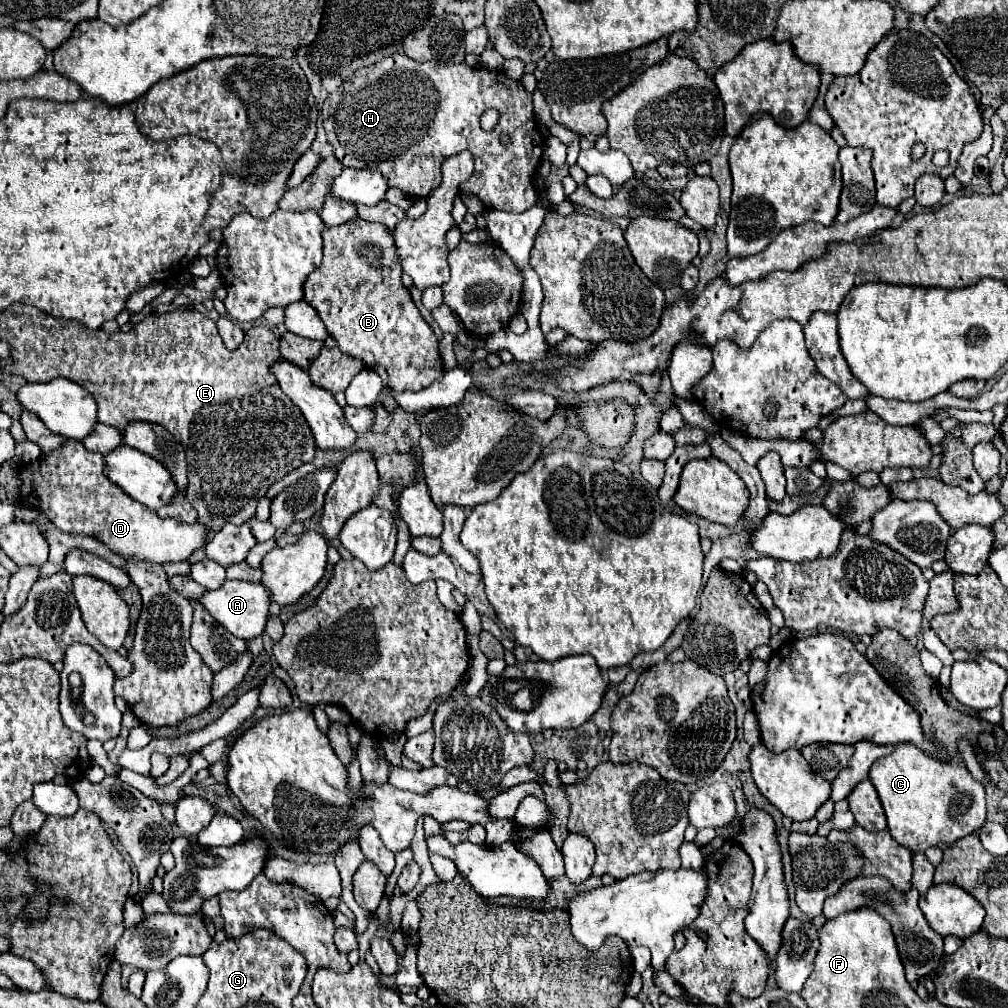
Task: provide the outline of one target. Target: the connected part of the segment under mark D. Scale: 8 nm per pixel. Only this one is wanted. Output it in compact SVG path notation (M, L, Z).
M65 440L65 444L53 450L51 454L25 464L19 470L19 480L21 480L19 486L21 504L43 510L59 530L79 536L91 536L123 558L139 558L143 562L153 562L153 564L181 562L187 560L187 556L191 556L195 548L201 548L209 534L199 522L189 526L183 522L175 522L173 518L159 518L145 504L133 500L127 492L123 492L117 484L113 484L105 476L105 458L99 452L87 450L79 440Z

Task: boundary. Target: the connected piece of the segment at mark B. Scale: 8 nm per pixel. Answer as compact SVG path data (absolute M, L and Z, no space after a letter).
M355 218L353 222L325 230L323 262L313 274L309 274L303 286L303 300L319 312L329 336L337 342L341 352L361 358L367 370L371 370L375 364L385 366L389 374L389 388L393 392L421 390L429 386L433 378L443 378L445 372L439 354L439 340L431 326L423 320L409 290L401 284L401 272L403 270L391 232L381 224Z

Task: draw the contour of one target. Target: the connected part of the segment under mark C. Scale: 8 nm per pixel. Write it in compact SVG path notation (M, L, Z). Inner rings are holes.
M897 744L893 754L873 766L869 780L879 792L891 836L911 852L925 852L939 844L951 846L985 824L985 788L971 776L963 762L945 762L931 758L913 744Z

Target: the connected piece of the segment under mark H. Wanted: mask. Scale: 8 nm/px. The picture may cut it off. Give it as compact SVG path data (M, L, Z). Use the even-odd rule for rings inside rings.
M393 54L381 62L357 70L347 78L337 92L323 102L323 126L329 144L335 148L335 156L343 166L371 168L383 174L389 188L399 188L403 194L427 198L441 182L441 162L463 150L469 150L475 160L473 176L459 186L463 194L477 196L485 208L505 212L525 212L537 204L539 194L533 186L533 178L543 154L543 134L533 114L531 94L521 80L513 80L503 72L487 68L471 68L467 64L433 66L429 62L415 62L405 54ZM495 108L499 122L491 132L479 126L485 110ZM501 134L511 138L511 144L501 142Z

